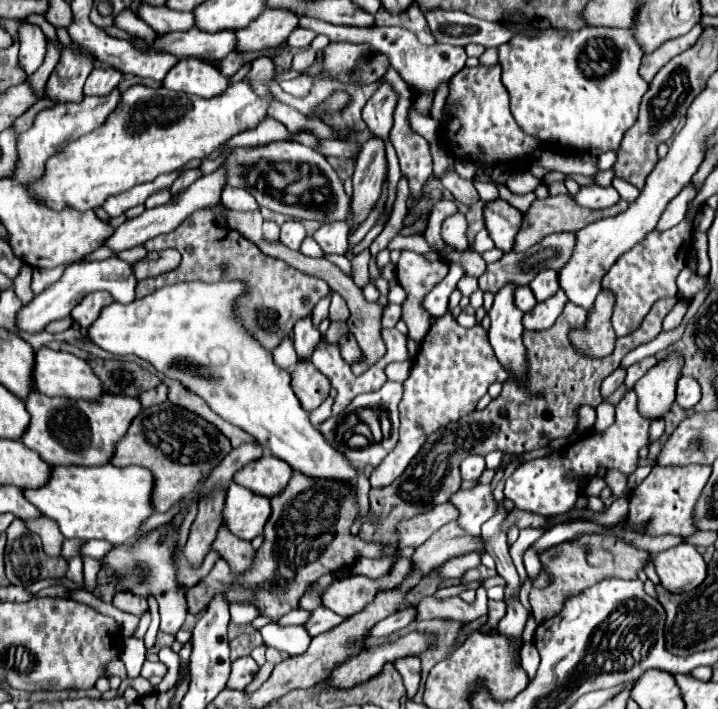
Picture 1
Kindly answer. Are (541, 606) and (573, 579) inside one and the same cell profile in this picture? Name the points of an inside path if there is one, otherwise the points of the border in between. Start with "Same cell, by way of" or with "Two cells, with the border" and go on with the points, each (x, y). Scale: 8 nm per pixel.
Same cell, by way of (558, 597)

